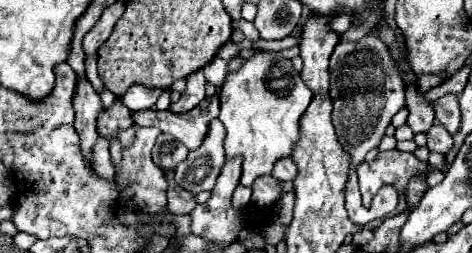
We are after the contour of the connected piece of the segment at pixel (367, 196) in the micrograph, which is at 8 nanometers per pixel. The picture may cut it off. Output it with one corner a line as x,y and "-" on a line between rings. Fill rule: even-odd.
382,151
378,153
376,161
372,163
362,163
358,167
359,188
362,194
363,202
371,202
372,196
376,192
376,186
384,183
392,183
398,187
400,193
400,205
398,213
406,211
406,187
414,175
422,175
426,169
426,163
416,159
414,153
406,151

